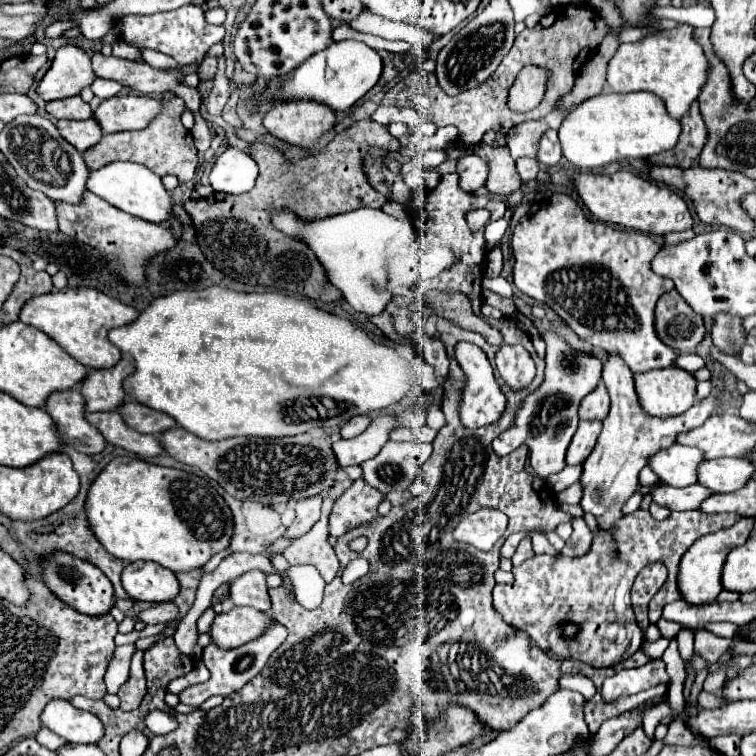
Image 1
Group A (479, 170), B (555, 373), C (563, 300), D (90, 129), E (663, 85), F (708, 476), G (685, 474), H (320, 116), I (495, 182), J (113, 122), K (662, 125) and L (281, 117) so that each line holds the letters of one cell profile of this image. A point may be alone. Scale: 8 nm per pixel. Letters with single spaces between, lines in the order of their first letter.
A
B
C
D
E
F
G
H L
I
J
K

